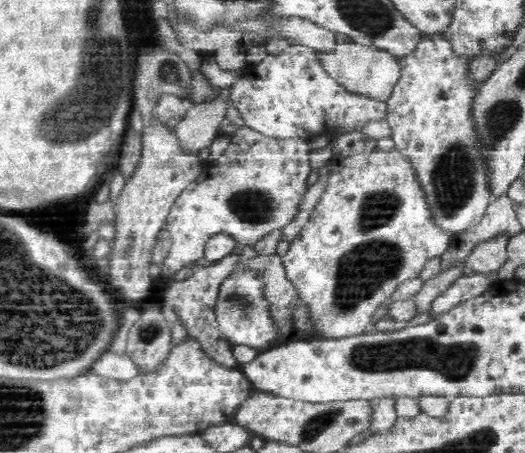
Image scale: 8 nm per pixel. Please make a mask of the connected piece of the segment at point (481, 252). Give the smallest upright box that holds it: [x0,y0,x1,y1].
[466,238,508,279]

